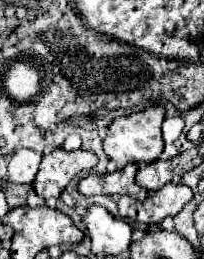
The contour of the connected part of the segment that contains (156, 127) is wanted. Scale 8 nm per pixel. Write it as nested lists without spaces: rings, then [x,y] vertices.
[[[153,105],[145,111],[137,111],[137,113],[131,113],[127,117],[117,117],[111,123],[111,127],[107,131],[107,137],[103,141],[107,157],[113,159],[119,169],[123,169],[131,161],[133,163],[155,161],[163,153],[163,137],[161,137],[163,119],[165,119],[165,107],[161,107],[161,105]]]

